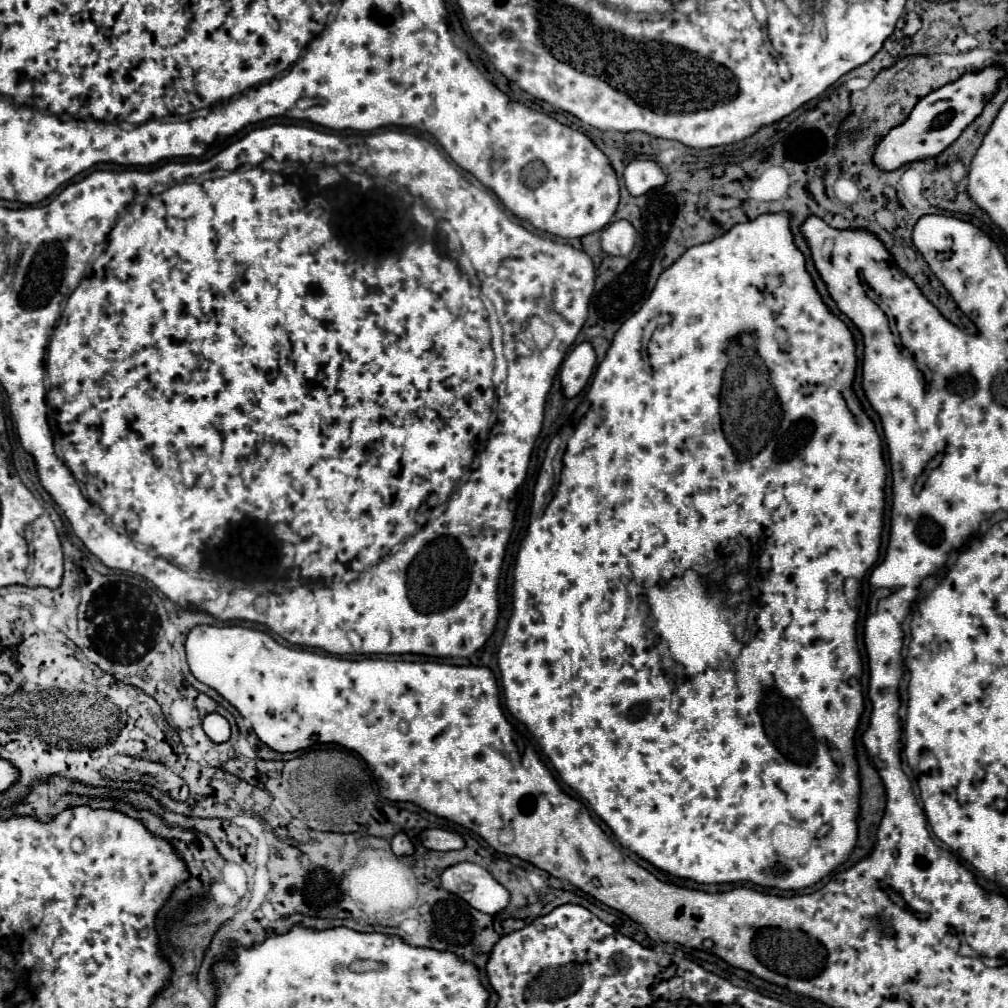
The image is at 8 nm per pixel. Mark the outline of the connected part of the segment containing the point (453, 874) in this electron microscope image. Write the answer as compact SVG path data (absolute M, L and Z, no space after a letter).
M475 863L447 867L441 873L441 887L465 899L481 913L497 913L509 903L509 891Z

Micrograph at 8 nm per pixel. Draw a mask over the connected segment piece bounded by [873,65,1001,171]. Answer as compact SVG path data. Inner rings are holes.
M991 65L991 67L985 67L985 69L975 71L975 73L965 73L957 81L947 83L941 89L937 89L937 91L929 93L927 97L923 97L915 105L915 109L911 111L907 121L897 125L897 127L893 127L883 137L883 141L877 145L875 155L873 155L875 165L885 169L885 171L895 171L895 169L899 169L905 163L939 155L985 109L985 105L991 101L993 93L997 93L999 81L1001 81L1001 69L993 69L993 65ZM943 113L951 113L953 117L945 125L935 125L935 119L939 115L943 115Z

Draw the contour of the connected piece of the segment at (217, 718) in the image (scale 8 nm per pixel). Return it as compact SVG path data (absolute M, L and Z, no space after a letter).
M209 713L203 719L203 731L207 733L209 739L213 739L215 743L223 743L229 739L229 723L223 715L219 713Z

